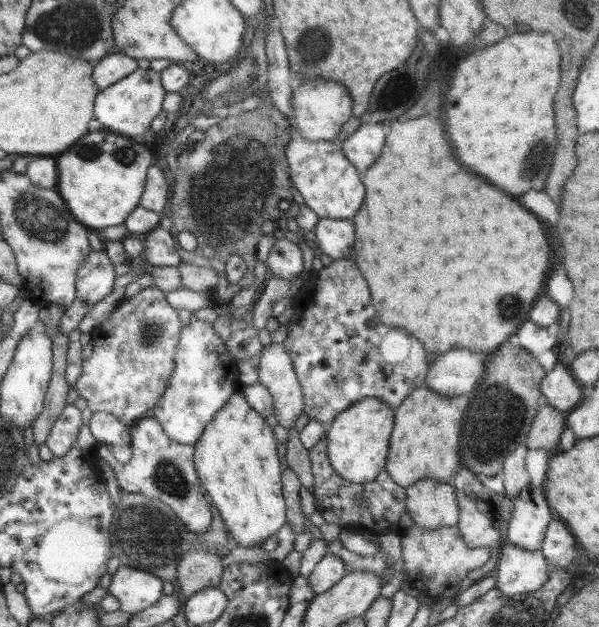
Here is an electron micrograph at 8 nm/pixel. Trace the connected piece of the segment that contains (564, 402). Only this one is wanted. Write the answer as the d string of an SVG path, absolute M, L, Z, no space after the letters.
M567 359L564 365L557 363L551 371L545 372L540 383L540 390L548 399L548 404L560 411L570 411L583 399L581 388Z

